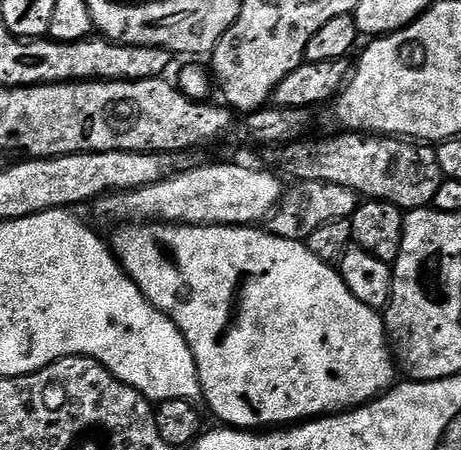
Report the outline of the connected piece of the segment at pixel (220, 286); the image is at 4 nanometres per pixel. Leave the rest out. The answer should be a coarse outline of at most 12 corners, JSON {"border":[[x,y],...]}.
{"border":[[123,225],[220,424],[392,390],[384,316],[306,242]]}

